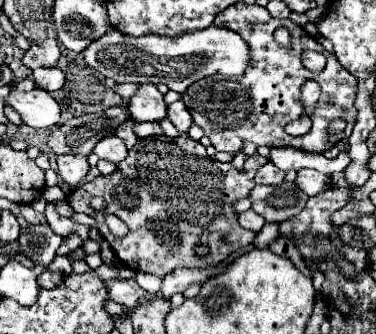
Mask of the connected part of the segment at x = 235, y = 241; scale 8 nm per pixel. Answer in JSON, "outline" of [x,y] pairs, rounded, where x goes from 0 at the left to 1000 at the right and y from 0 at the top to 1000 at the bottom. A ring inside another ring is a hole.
{"outline":[[[434,401],[370,413],[301,521],[258,527],[247,545],[205,557],[184,581],[184,611],[199,635],[253,647],[269,707],[338,802],[434,832],[476,796],[545,802],[582,790],[620,754],[668,737],[684,701],[630,665],[636,641],[620,629],[620,605],[662,587],[678,557],[678,515],[705,485],[710,473],[678,461],[652,479],[646,509],[630,509],[561,473],[545,437],[497,401],[471,413]],[[247,593],[274,593],[285,605],[279,629],[253,629],[242,617]],[[285,641],[306,641],[338,665],[343,701],[332,713],[306,713],[290,695],[279,671]],[[519,737],[551,737],[556,754],[529,766],[519,760]]]}

